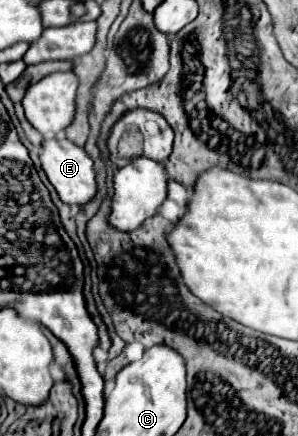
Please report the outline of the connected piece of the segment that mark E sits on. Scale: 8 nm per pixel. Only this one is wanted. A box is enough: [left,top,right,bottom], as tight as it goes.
[41,131,97,205]

